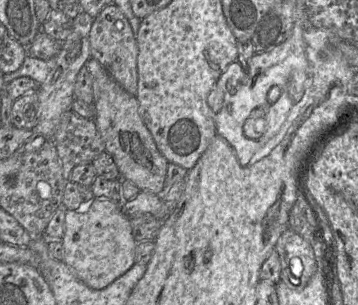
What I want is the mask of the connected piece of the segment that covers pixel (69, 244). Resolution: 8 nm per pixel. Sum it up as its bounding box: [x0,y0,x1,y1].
[61,197,137,289]

